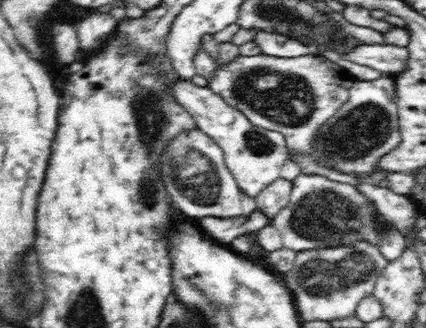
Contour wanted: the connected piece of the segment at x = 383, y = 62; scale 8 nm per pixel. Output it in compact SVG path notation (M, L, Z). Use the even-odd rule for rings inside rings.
M384 43L384 45L358 45L343 54L343 57L358 63L367 65L391 76L395 76L407 69L409 51L407 47Z

